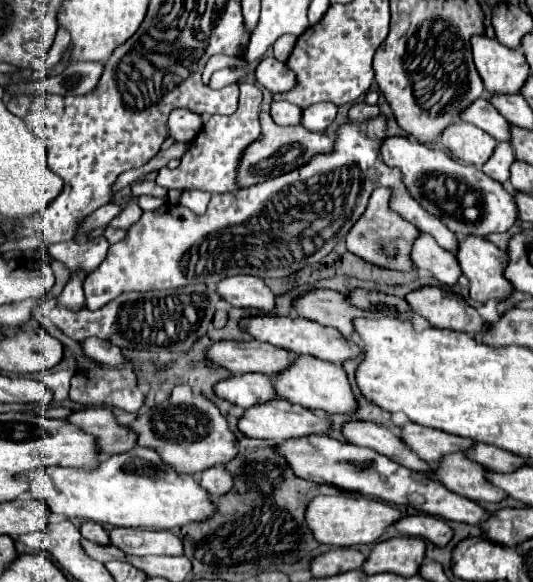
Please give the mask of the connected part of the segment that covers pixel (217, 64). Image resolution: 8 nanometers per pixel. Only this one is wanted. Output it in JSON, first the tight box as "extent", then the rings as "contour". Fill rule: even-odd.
{"extent":[202,54,238,84],"contour":[[[216,54],[212,56],[208,62],[206,62],[206,68],[202,72],[202,82],[208,84],[210,82],[210,76],[216,72],[216,70],[222,70],[222,68],[228,68],[228,66],[236,66],[238,62],[230,56],[224,56],[224,54]]]}

